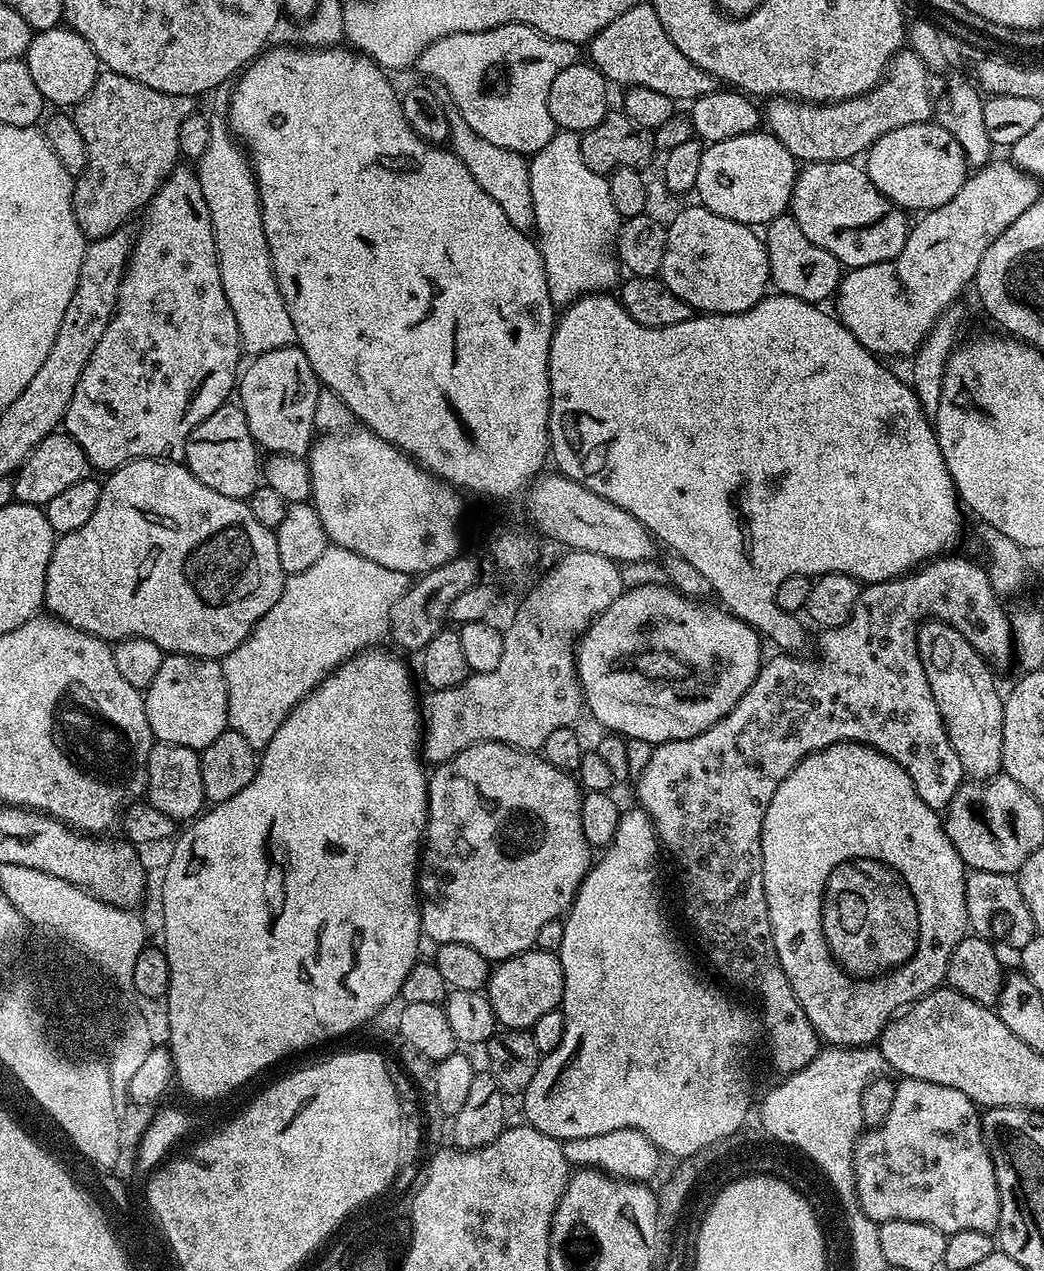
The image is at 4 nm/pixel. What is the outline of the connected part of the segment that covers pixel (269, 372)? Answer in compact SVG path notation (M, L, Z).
M289 346L261 352L253 360L256 361L243 369L238 380L238 403L246 414L250 434L265 453L307 457L317 435L314 402L318 402L322 385L306 354L299 346Z

